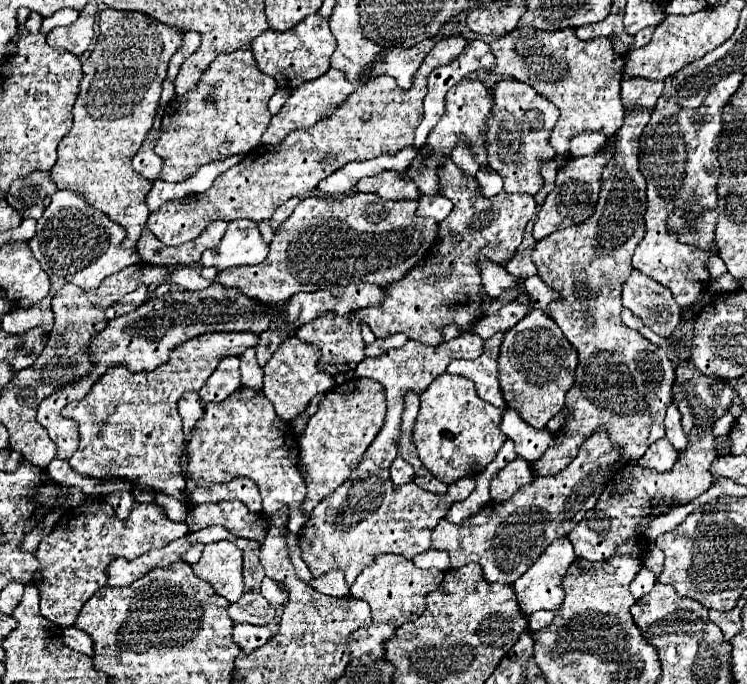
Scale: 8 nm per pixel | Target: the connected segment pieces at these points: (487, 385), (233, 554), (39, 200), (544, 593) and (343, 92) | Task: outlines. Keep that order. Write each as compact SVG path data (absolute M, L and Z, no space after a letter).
M496 333L494 337L490 337L486 341L484 353L478 359L474 359L474 361L452 361L448 365L448 373L470 379L476 387L476 393L484 401L488 401L496 407L504 407L504 399L500 393L500 385L498 385L498 371L496 371L500 343L502 343L502 333Z
M218 541L204 547L202 559L192 565L194 575L208 581L218 595L236 603L242 597L242 553L230 541Z
M34 171L20 179L20 215L40 219L50 205L50 197L58 191L50 171Z
M560 537L552 545L546 547L542 557L514 583L514 591L516 591L518 601L520 601L518 605L520 605L524 615L532 615L538 609L556 609L558 605L562 605L564 589L560 583L562 583L562 577L566 575L568 567L574 563L574 559L576 559L574 547L568 541L568 537Z
M330 69L326 71L322 77L310 81L310 83L304 83L300 85L298 89L292 91L292 95L288 97L288 101L284 103L282 111L278 115L272 117L266 133L264 133L264 145L276 145L280 143L290 131L296 131L296 129L310 129L320 117L324 115L330 115L334 111L336 105L340 105L344 101L344 97L352 95L356 91L356 85L358 83L350 83L346 77L342 77L340 71L336 69Z

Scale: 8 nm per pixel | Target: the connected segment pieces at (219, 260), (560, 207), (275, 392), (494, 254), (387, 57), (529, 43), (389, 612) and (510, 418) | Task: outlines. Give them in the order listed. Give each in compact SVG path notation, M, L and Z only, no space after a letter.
M238 219L228 223L222 241L202 255L202 265L214 265L218 271L240 265L262 263L268 255L268 243L262 241L256 221Z
M598 153L598 155L568 159L568 163L556 175L556 189L546 197L542 209L538 211L534 231L532 231L536 241L548 237L556 229L580 225L592 217L596 203L598 203L598 193L602 189L602 169L606 167L606 163L610 159L612 159L610 153Z
M288 337L286 341L280 343L276 353L268 361L268 365L264 367L264 387L262 387L262 391L272 401L272 405L276 407L276 415L282 421L296 419L308 407L308 403L314 395L330 391L334 387L332 375L322 373L318 369L320 357L322 357L322 353L316 345L304 343L302 339L296 339L296 337Z
M450 159L444 161L438 169L438 183L440 183L440 195L448 197L454 203L452 213L440 223L438 229L438 241L432 249L432 253L418 265L418 269L412 269L402 281L396 281L386 287L388 297L380 305L372 309L358 309L352 311L352 319L364 321L370 325L372 333L376 337L388 337L394 333L404 333L408 339L416 339L424 345L440 345L442 343L442 327L456 323L464 331L472 329L478 319L482 317L480 305L484 301L490 301L490 297L480 289L480 273L478 273L478 259L490 259L498 265L504 265L508 259L516 255L518 245L522 243L522 233L526 229L526 223L534 215L536 201L528 193L498 193L492 199L484 197L480 193L480 187L476 179L468 173L462 173Z
M434 37L432 41L422 41L412 49L382 49L384 61L376 65L376 75L390 75L402 89L410 89L416 69L422 65L424 55L428 55L428 49L432 49L438 39L440 37Z
M514 29L512 33L490 41L490 49L498 61L496 67L490 69L492 73L528 83L560 109L560 119L550 137L556 155L566 155L568 141L584 131L602 131L604 135L614 137L622 127L626 115L620 99L624 57L612 49L608 37L580 41L574 35L574 29L562 29L556 33Z
M380 555L372 565L368 565L352 583L350 595L366 601L372 607L374 623L390 623L400 627L402 623L414 621L426 609L426 595L440 589L444 571L440 569L418 569L400 555Z
M504 409L504 421L500 429L504 435L508 435L514 441L516 453L530 463L538 461L544 455L544 451L554 445L554 433L546 429L544 431L532 429L528 423L524 423L518 417L514 409Z

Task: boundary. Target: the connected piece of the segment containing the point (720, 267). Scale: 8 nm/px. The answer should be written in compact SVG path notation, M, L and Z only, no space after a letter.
M712 255L712 257L708 257L708 263L706 263L708 267L708 273L710 273L710 277L714 279L714 277L718 277L718 275L722 275L724 271L726 271L726 265L724 265L724 261L718 257L718 255Z

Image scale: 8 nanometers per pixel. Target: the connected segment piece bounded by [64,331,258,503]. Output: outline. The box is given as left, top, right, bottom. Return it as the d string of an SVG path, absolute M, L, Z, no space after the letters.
M252 331L206 333L176 347L168 365L160 365L160 369L148 373L128 373L122 365L108 369L88 397L68 405L64 411L64 417L72 417L80 427L80 447L68 463L82 475L122 477L184 503L186 481L180 465L184 433L176 403L186 391L198 391L224 357L242 355L244 349L256 345L258 335Z

